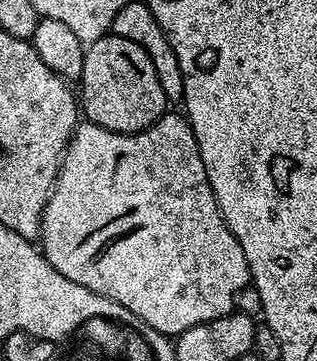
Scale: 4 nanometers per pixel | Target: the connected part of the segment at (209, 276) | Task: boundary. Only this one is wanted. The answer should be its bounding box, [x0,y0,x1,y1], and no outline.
[39,113,250,337]

